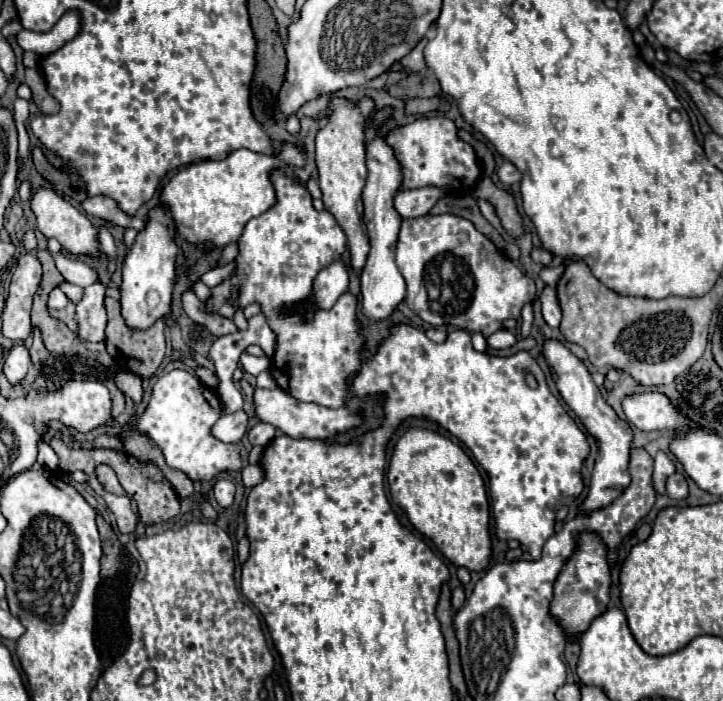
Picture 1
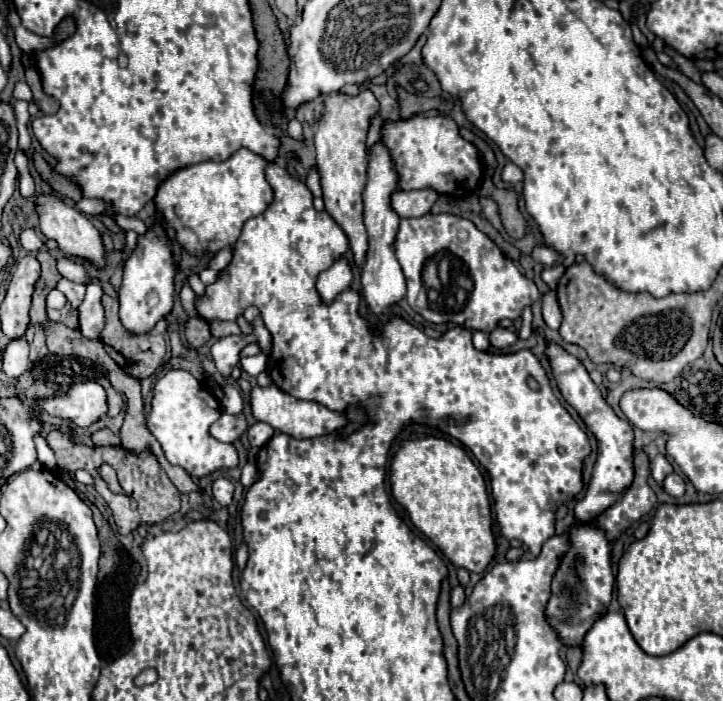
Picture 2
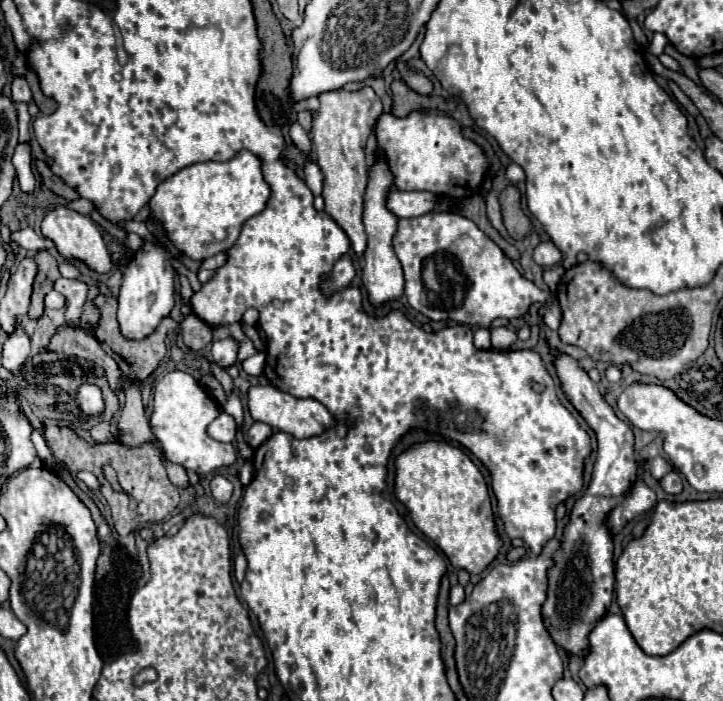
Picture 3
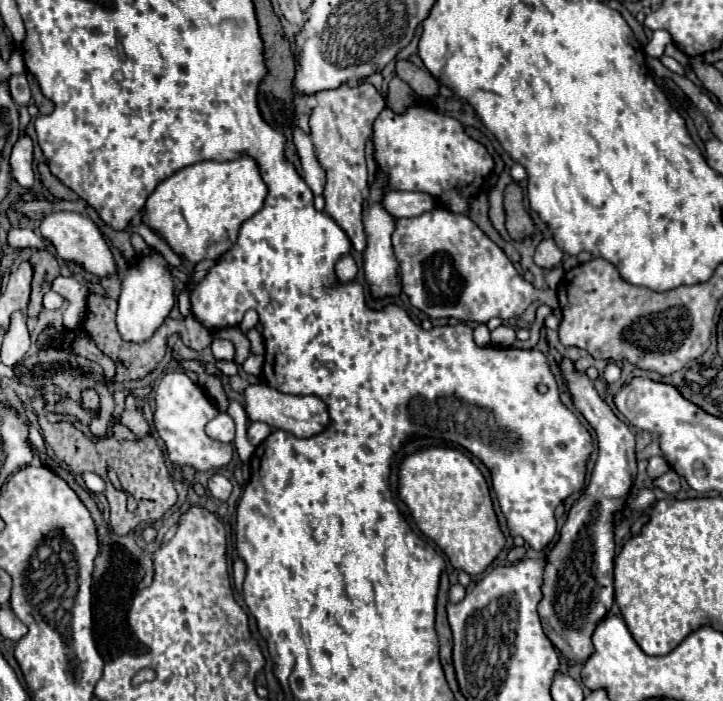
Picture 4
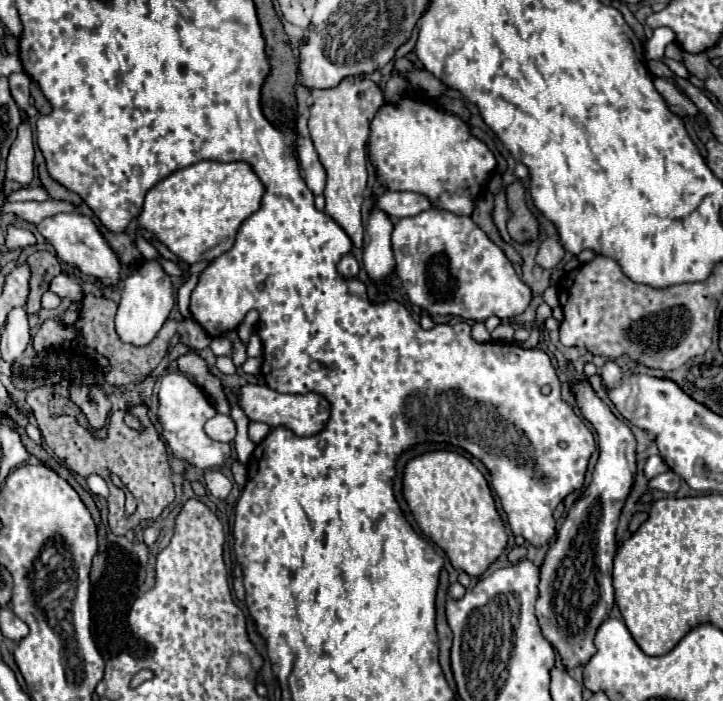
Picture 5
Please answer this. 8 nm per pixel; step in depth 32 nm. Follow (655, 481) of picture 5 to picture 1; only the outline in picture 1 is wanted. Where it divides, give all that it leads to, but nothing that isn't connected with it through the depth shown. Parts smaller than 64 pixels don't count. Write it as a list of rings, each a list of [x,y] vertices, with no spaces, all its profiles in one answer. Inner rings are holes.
[[[672,474],[668,480],[666,480],[666,494],[674,500],[680,500],[684,496],[688,496],[688,482],[682,474]]]

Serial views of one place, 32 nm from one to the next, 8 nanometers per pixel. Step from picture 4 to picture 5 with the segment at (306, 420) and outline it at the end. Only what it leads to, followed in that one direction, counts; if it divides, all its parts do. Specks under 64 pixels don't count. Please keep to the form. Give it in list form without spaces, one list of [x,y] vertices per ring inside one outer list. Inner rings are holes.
[[[246,384],[246,386],[238,388],[236,404],[244,410],[244,414],[250,420],[266,422],[272,428],[274,426],[286,426],[298,436],[314,436],[314,434],[318,434],[326,426],[326,422],[330,418],[328,400],[315,392],[308,392],[308,394],[280,394],[280,392],[276,392],[276,390],[268,388],[268,386]]]

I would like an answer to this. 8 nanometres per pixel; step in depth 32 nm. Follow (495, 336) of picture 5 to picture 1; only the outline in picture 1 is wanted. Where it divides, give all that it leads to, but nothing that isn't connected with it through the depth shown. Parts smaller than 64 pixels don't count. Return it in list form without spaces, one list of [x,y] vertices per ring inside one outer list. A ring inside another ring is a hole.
[[[504,328],[496,330],[494,334],[488,336],[488,346],[490,348],[498,348],[498,350],[500,348],[510,348],[514,342],[516,342],[516,336],[510,330],[504,330]]]

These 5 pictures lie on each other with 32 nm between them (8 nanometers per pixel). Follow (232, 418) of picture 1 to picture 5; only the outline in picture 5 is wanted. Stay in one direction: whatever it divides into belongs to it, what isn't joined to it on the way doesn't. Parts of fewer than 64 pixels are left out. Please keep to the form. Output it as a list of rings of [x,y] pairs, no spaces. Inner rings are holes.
[[[216,414],[214,418],[210,418],[206,422],[204,430],[216,442],[232,442],[234,440],[234,434],[236,434],[236,428],[234,428],[232,418],[230,416],[224,416],[224,414]]]

